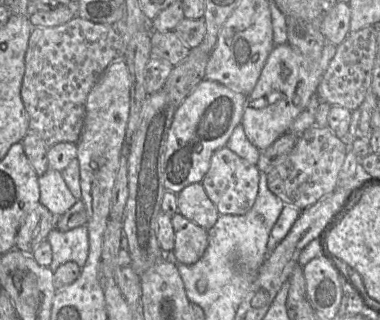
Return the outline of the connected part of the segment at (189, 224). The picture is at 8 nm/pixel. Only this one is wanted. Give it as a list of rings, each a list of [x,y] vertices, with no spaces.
[[[179,212],[171,216],[175,233],[173,253],[176,259],[186,265],[197,262],[208,246],[208,232]]]

